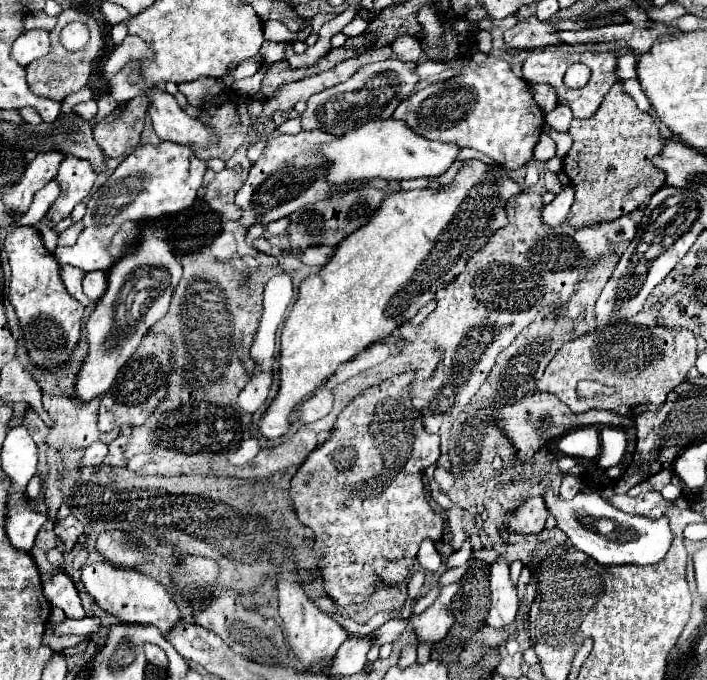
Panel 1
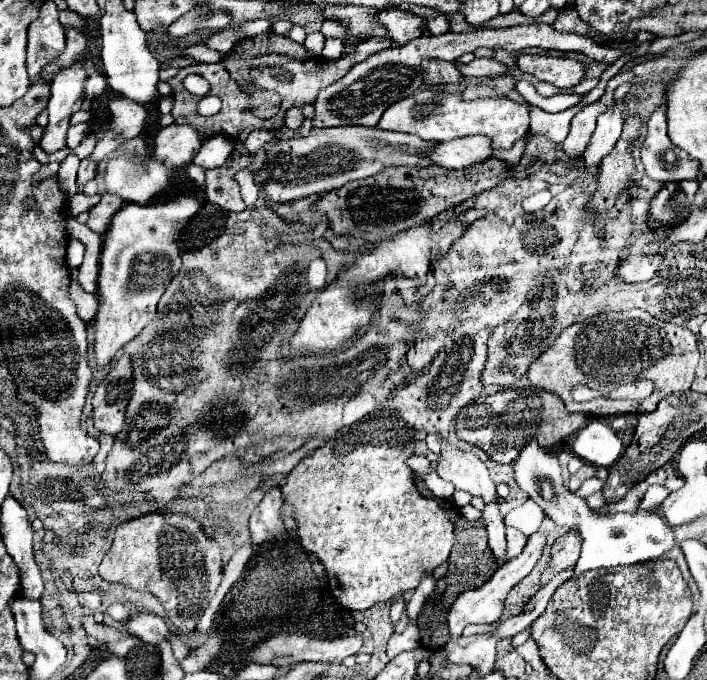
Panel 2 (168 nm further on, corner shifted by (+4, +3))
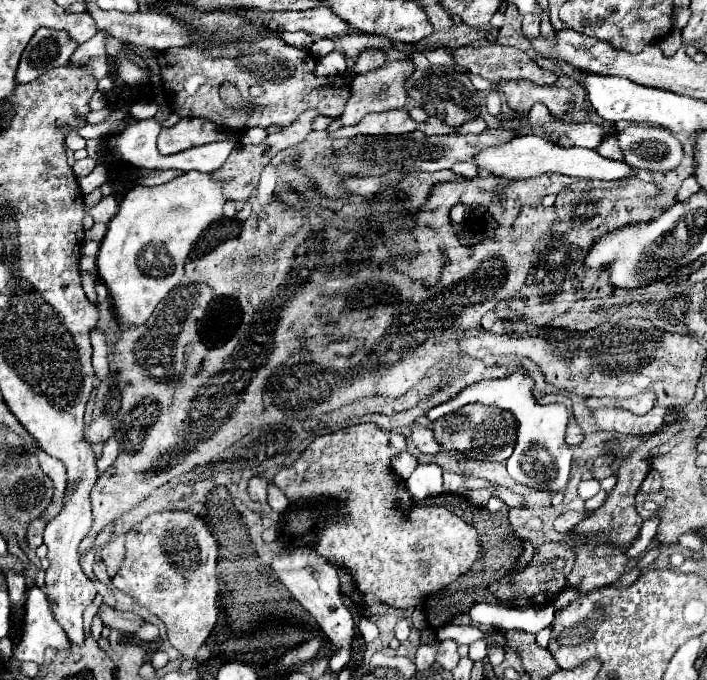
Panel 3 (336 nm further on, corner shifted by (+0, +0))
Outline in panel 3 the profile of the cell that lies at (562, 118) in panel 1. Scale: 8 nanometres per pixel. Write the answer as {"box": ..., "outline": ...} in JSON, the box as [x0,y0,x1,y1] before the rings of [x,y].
{"box":[423,47,455,67],"outline":[[[439,47],[439,49],[425,49],[423,53],[425,53],[425,57],[427,57],[433,65],[449,65],[449,67],[455,65],[455,59],[453,59],[451,51],[445,49],[445,47]]]}

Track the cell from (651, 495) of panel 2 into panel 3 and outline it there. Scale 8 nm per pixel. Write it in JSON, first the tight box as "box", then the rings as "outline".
{"box":[625,519,659,559],"outline":[[[651,519],[651,521],[645,521],[645,523],[643,523],[637,541],[635,541],[635,543],[631,545],[631,549],[625,553],[629,559],[639,557],[639,555],[641,555],[641,553],[651,545],[651,539],[653,539],[655,533],[657,533],[657,525],[659,525],[657,519]]]}

